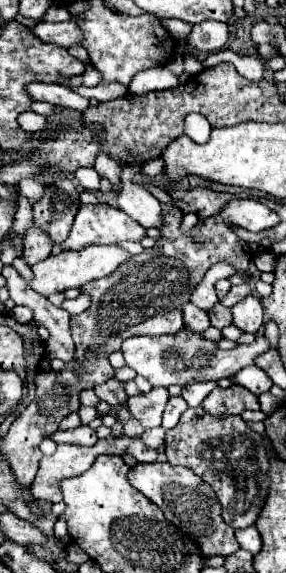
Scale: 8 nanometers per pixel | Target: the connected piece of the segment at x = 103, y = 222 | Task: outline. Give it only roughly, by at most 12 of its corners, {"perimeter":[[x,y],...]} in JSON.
{"perimeter":[[81,204],[61,250],[139,242],[145,228],[109,204]]}

